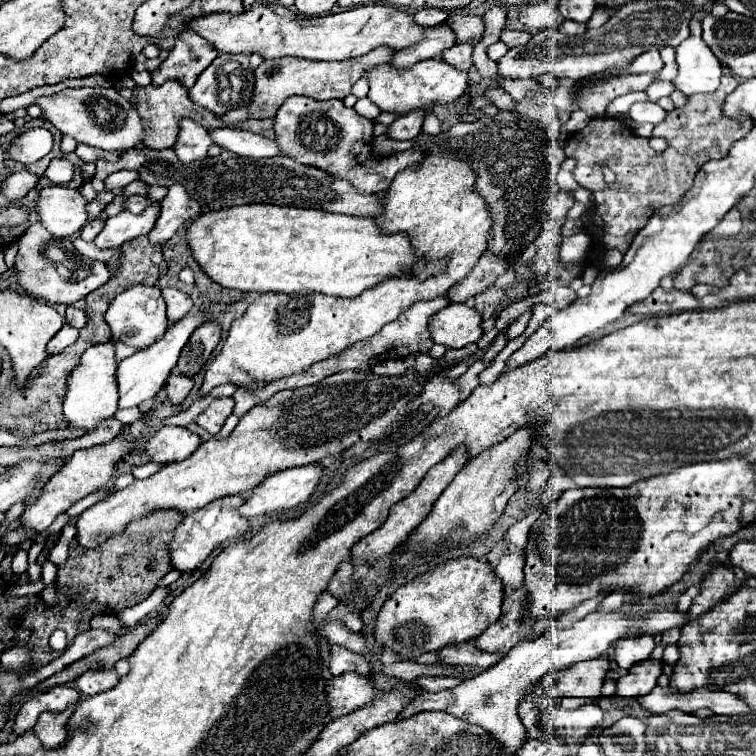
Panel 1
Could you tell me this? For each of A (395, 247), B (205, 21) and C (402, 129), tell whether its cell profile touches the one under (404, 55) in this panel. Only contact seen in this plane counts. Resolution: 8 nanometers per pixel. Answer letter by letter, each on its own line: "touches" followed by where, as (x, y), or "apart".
A: apart
B: touches (414, 42)
C: apart

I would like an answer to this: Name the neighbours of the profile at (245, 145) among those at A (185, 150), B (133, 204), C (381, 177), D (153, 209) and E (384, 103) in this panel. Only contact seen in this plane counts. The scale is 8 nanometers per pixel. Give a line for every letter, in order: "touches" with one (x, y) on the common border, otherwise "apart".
A: touches (209, 136)
B: apart
C: touches (277, 146)
D: apart
E: apart

